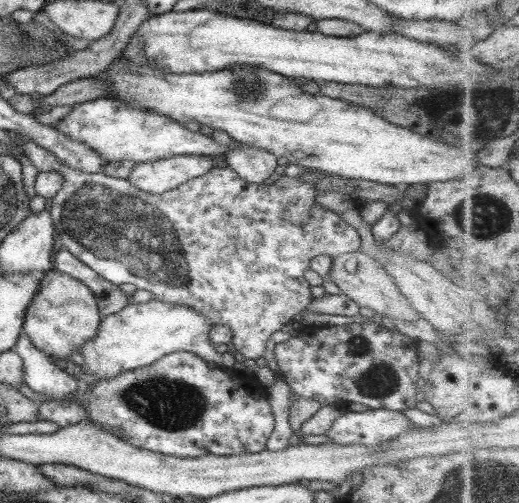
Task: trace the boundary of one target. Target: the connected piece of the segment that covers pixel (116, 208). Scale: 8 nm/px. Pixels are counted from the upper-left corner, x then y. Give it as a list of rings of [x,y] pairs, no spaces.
[[[25,141],[21,146],[23,155],[29,159],[29,163],[38,172],[56,171],[62,175],[61,187],[51,198],[49,207],[50,218],[57,237],[61,239],[61,245],[67,249],[73,257],[81,263],[90,267],[99,277],[106,279],[113,285],[130,283],[136,289],[142,289],[152,295],[152,299],[173,305],[184,305],[197,313],[200,313],[210,325],[227,326],[231,332],[231,343],[235,345],[235,351],[239,351],[245,359],[257,359],[263,356],[265,344],[269,341],[269,336],[275,331],[279,331],[283,325],[287,325],[293,320],[294,315],[300,312],[313,299],[309,294],[309,284],[303,278],[303,271],[309,267],[310,261],[318,255],[330,257],[358,251],[359,235],[357,230],[339,218],[339,215],[328,209],[323,209],[314,203],[316,190],[313,185],[301,182],[297,178],[280,176],[271,184],[254,184],[243,181],[232,169],[228,167],[212,167],[199,177],[194,177],[175,189],[159,194],[145,193],[133,187],[126,179],[105,176],[99,173],[83,173],[76,169],[63,165],[53,157],[51,153],[41,149],[39,145],[30,141]]]

